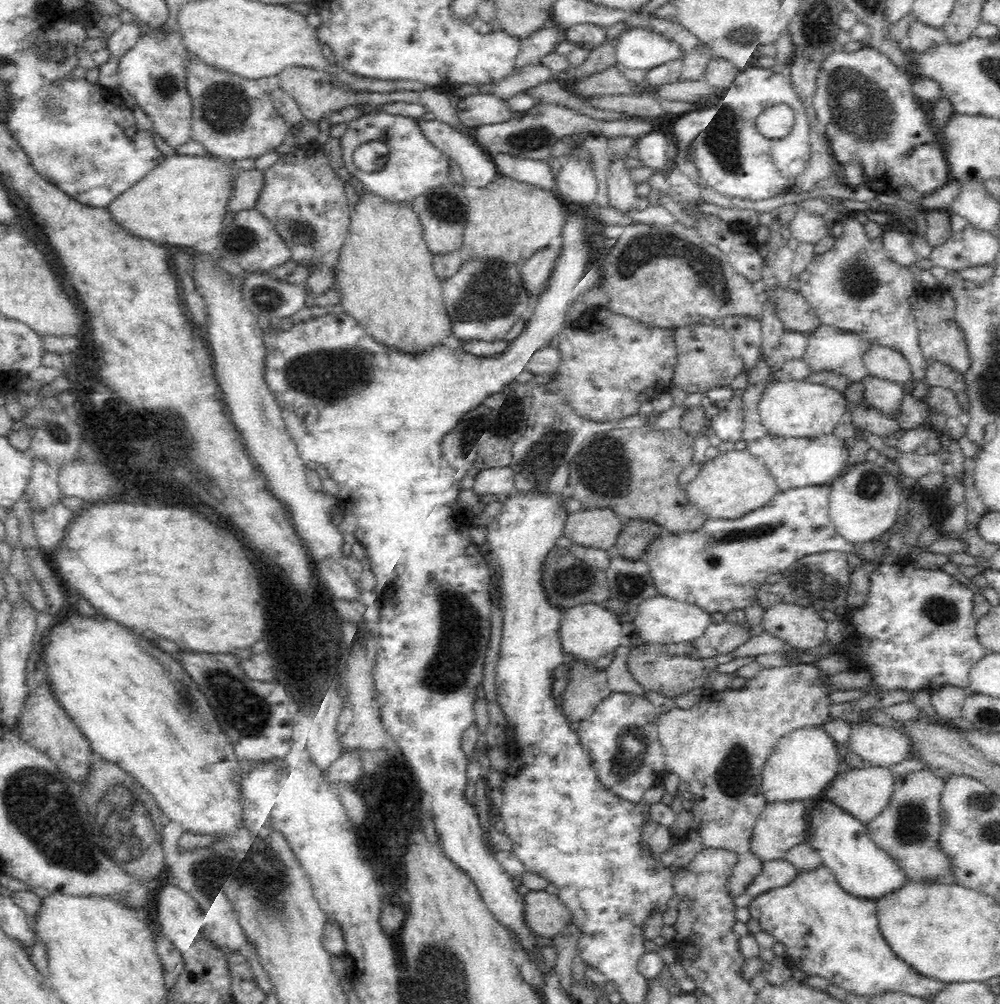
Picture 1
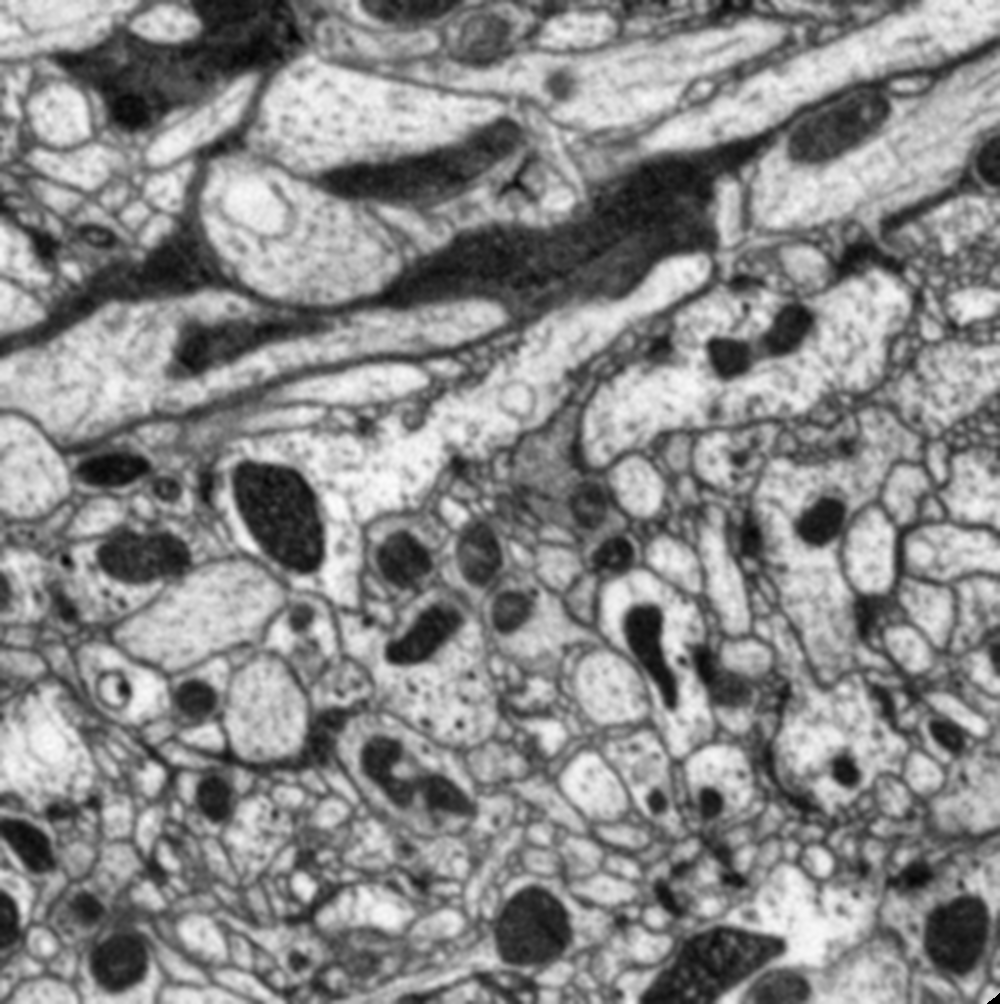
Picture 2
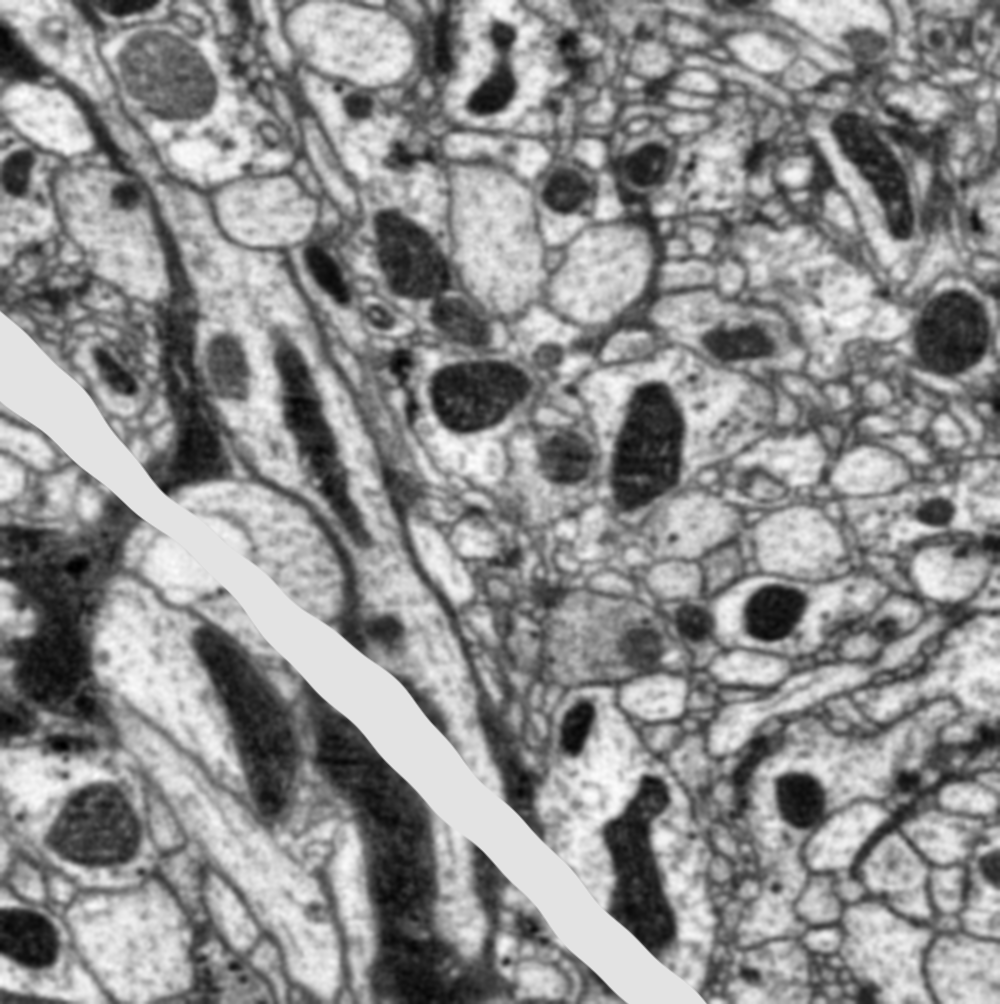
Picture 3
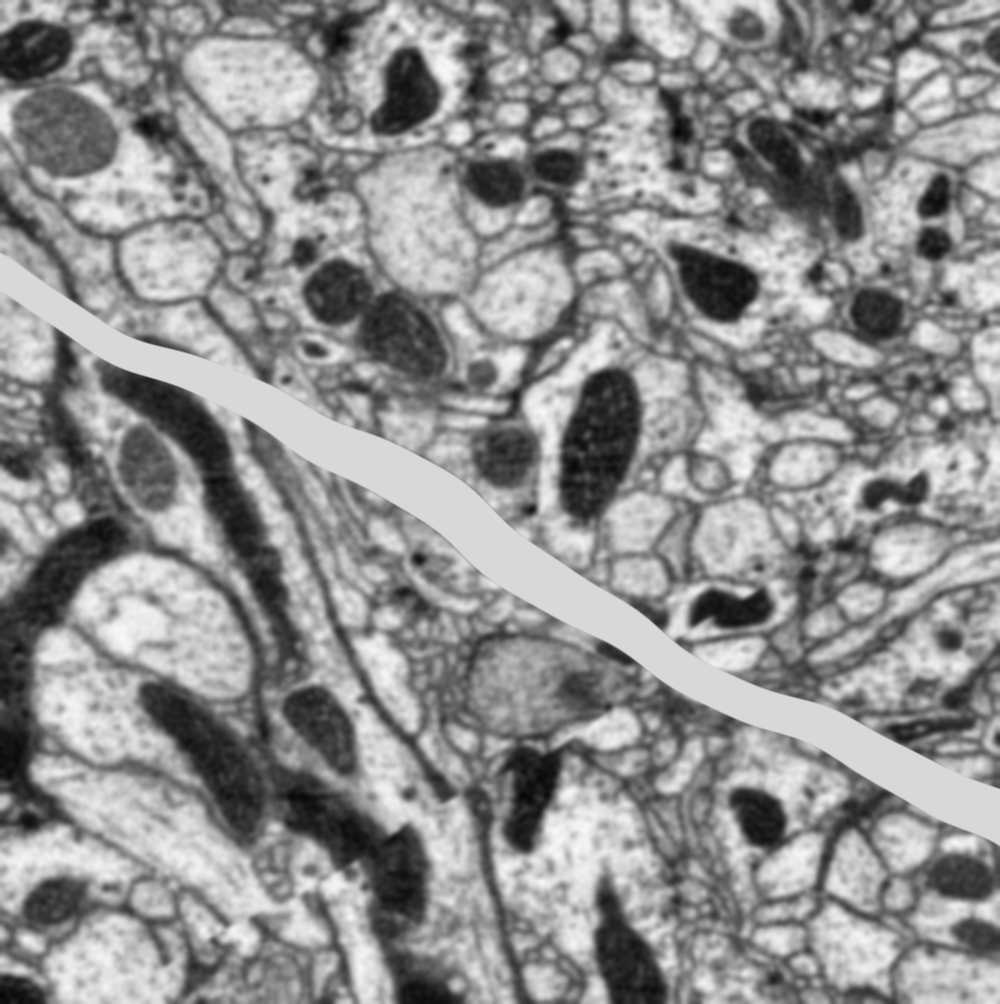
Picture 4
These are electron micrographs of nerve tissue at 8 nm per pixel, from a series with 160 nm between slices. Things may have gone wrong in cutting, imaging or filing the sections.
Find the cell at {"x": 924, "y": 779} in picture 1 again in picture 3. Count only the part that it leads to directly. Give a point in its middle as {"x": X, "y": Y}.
{"x": 947, "y": 885}

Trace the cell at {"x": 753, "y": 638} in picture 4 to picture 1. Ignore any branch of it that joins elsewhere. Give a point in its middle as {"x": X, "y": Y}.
{"x": 662, "y": 620}

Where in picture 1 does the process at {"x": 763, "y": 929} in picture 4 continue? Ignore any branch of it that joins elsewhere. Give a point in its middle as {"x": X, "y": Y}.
{"x": 781, "y": 825}

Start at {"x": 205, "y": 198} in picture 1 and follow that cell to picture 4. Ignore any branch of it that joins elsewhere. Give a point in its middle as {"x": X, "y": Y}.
{"x": 168, "y": 261}

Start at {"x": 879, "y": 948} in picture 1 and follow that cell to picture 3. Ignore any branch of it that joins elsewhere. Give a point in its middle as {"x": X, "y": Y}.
{"x": 886, "y": 952}

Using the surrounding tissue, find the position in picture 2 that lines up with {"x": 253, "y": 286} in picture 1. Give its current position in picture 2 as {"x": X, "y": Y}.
{"x": 145, "y": 489}

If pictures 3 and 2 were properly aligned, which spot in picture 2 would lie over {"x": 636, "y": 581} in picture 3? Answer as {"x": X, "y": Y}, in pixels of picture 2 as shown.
{"x": 533, "y": 539}

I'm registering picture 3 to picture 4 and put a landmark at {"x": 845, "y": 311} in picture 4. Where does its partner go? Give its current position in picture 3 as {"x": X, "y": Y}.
{"x": 916, "y": 323}

